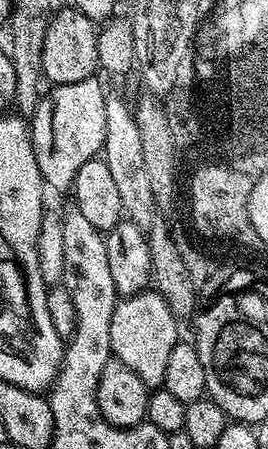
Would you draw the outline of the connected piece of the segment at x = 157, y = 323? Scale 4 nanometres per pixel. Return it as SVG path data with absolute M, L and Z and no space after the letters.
M146 289L137 295L122 298L115 313L111 313L109 349L112 358L127 365L127 369L131 369L131 373L135 373L145 387L160 388L165 382L171 349L175 349L179 341L177 325L179 319L173 315L169 303L156 289Z

